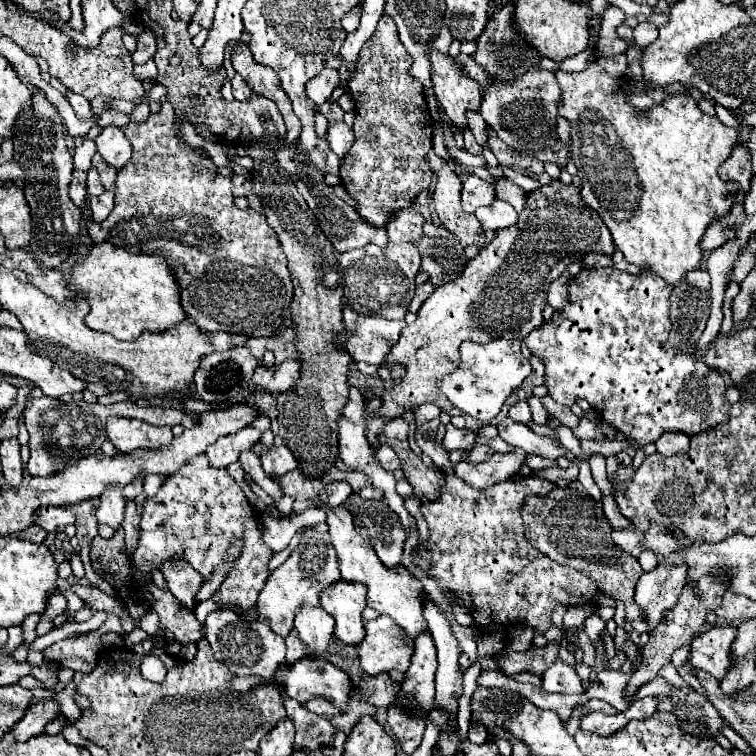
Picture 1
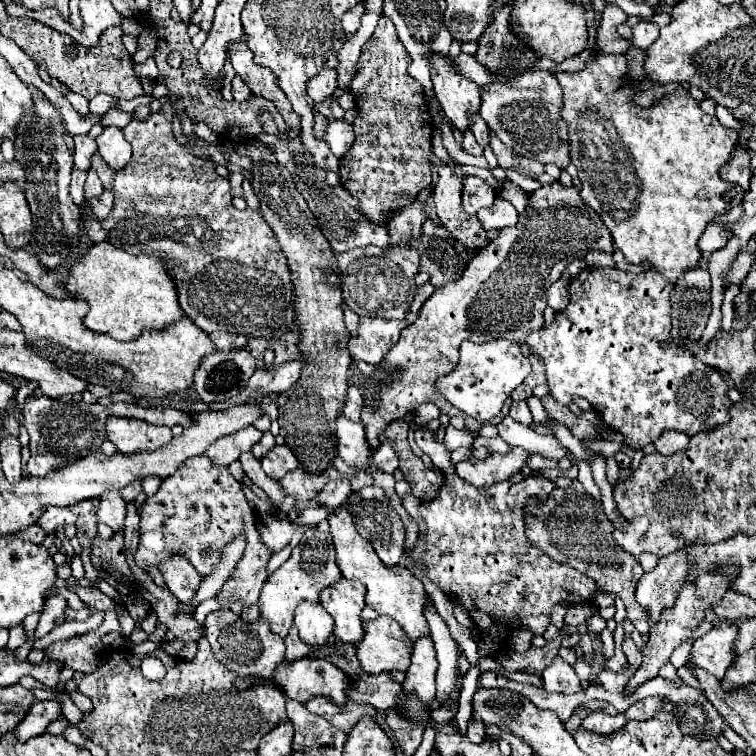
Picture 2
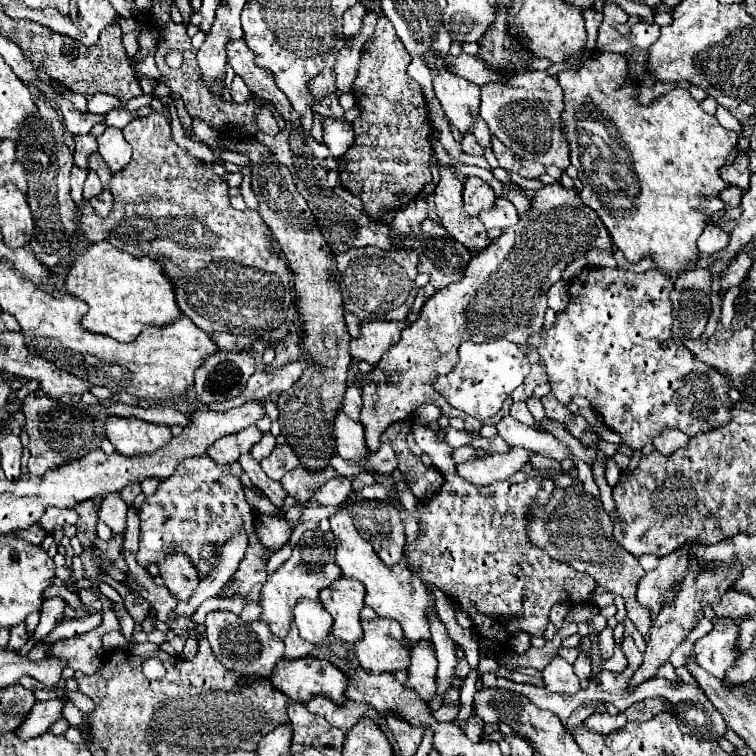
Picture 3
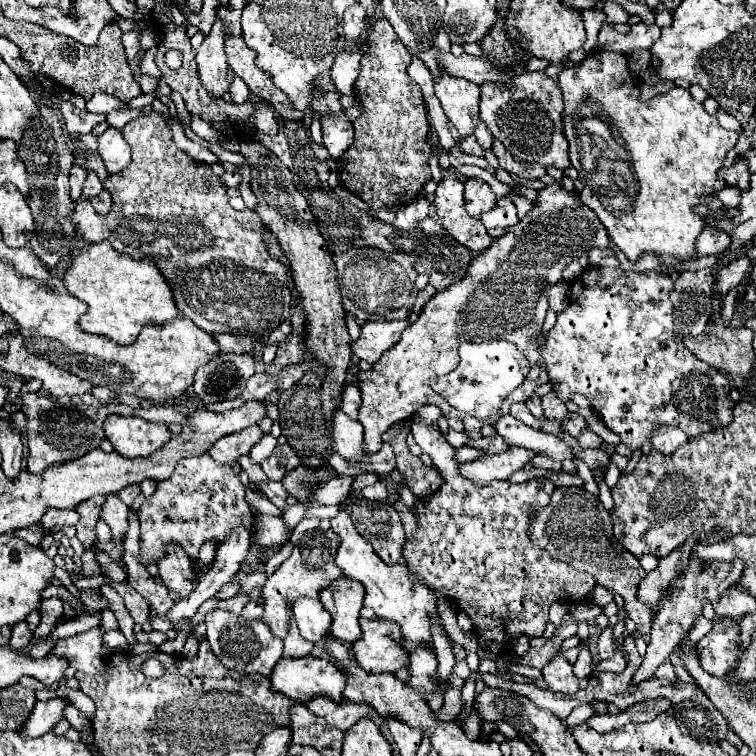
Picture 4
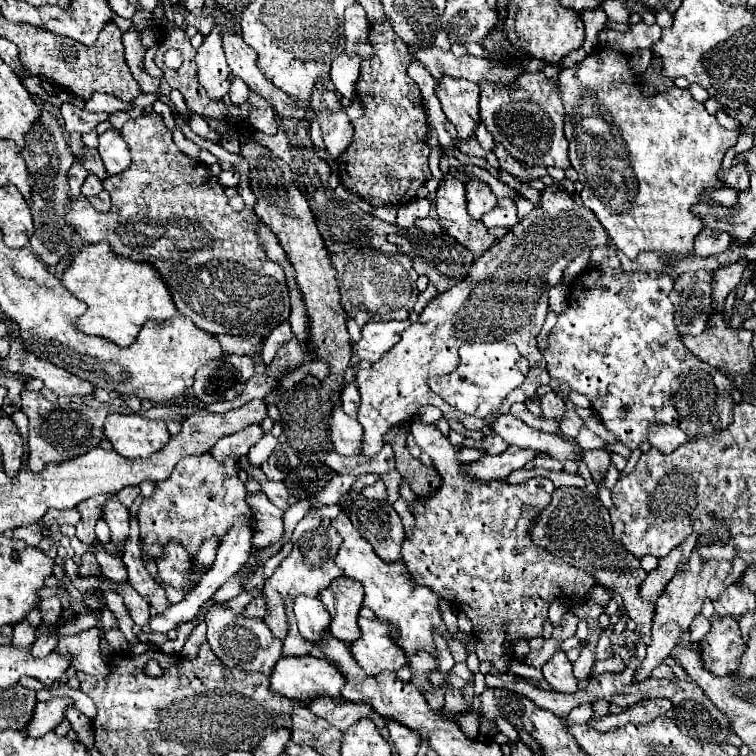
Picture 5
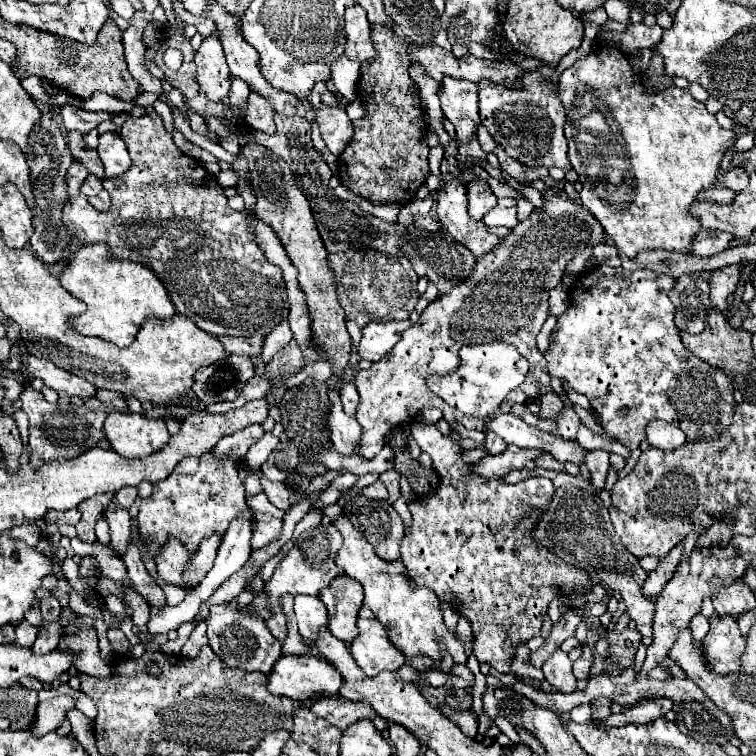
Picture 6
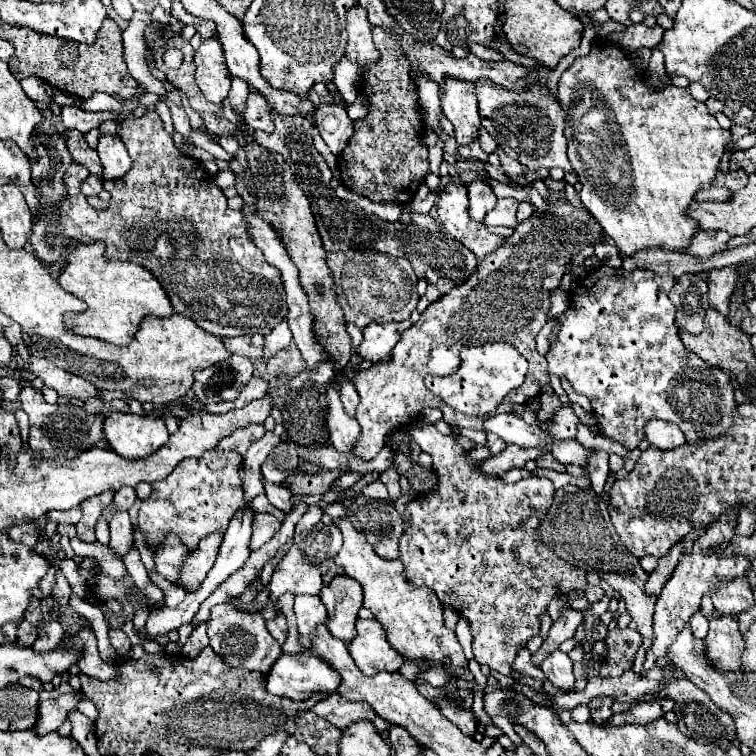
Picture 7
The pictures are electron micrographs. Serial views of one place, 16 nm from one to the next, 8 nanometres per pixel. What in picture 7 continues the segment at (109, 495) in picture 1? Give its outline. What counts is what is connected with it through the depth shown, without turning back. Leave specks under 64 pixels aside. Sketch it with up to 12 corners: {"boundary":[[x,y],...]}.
{"boundary":[[128,512],[109,520],[109,547],[119,557],[134,542]]}

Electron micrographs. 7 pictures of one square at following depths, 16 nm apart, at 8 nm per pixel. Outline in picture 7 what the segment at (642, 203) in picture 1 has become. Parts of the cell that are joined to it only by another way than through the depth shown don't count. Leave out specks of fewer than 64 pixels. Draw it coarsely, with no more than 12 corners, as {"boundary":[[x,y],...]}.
{"boundary":[[596,40],[564,70],[580,200],[618,250],[682,250],[730,132]]}

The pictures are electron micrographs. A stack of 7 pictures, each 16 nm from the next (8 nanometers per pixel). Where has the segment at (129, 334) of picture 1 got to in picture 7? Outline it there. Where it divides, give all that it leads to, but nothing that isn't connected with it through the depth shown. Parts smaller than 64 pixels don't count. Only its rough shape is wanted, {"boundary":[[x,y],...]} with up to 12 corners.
{"boundary":[[100,242],[68,254],[58,284],[88,308],[80,336],[128,344],[172,304],[148,270],[106,262]]}

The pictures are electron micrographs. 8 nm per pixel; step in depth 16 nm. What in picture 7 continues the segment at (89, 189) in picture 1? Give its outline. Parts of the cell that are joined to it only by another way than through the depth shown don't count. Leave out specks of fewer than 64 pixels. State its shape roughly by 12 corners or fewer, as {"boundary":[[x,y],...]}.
{"boundary":[[90,174],[82,182],[82,194],[96,196],[102,192],[102,178]]}

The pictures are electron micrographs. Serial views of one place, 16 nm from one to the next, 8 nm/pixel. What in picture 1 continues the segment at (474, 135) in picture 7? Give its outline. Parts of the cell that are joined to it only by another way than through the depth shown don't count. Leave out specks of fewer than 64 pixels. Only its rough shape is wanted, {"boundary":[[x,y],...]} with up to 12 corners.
{"boundary":[[430,50],[434,94],[456,128],[482,88],[452,56]]}

